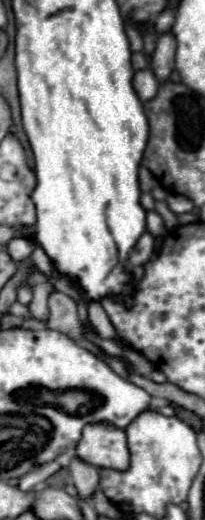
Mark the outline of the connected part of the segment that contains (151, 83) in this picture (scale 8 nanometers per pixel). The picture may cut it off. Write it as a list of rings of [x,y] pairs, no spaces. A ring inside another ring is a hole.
[[[150,69],[136,71],[132,83],[134,83],[134,89],[142,101],[150,101],[158,91],[158,81]]]

